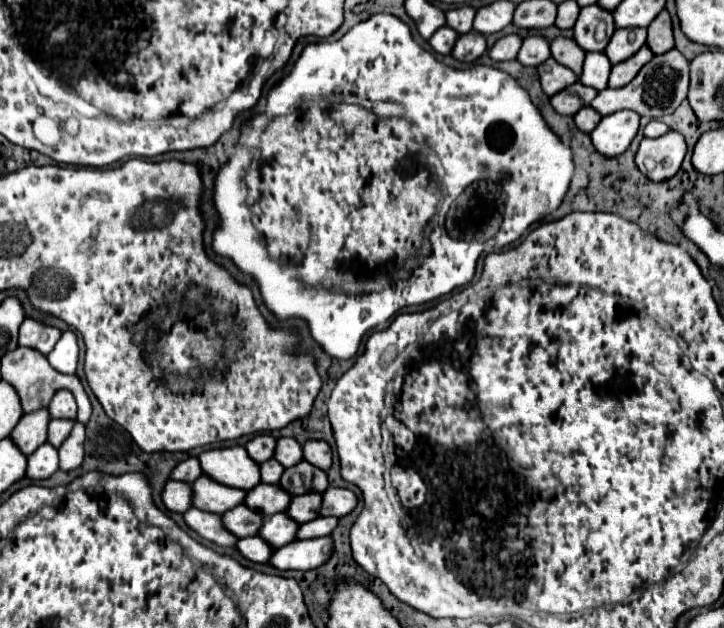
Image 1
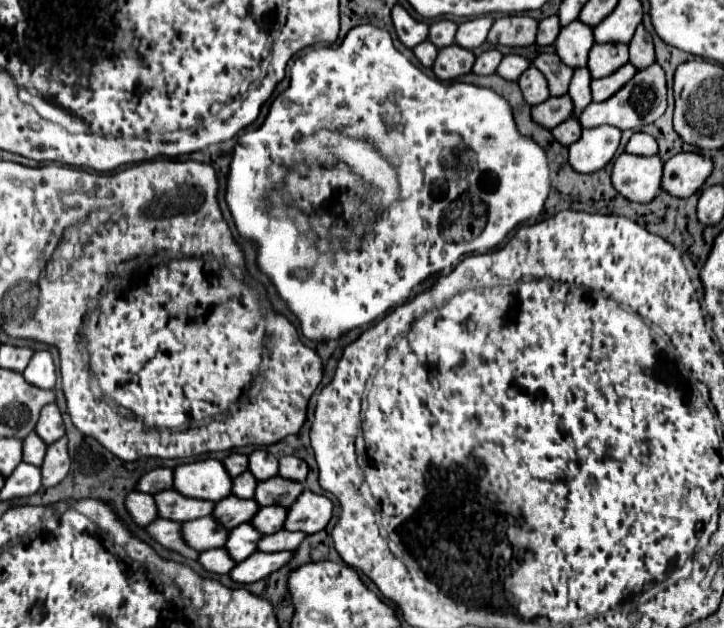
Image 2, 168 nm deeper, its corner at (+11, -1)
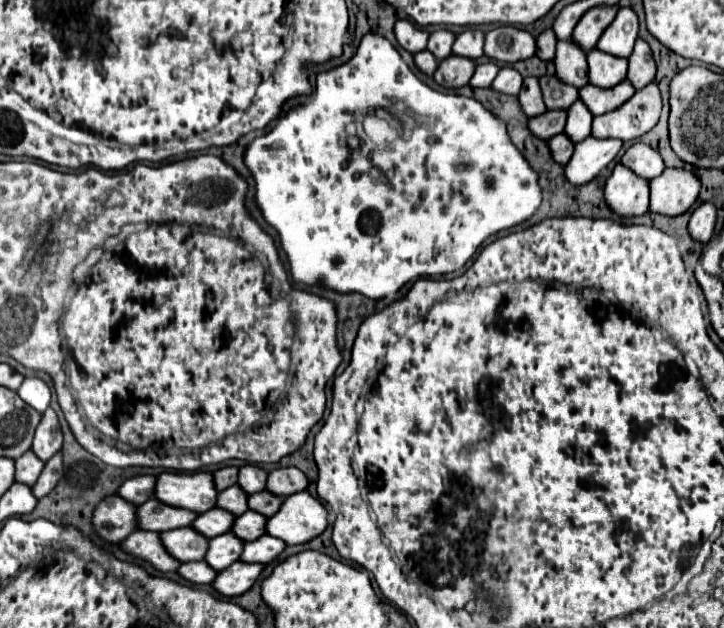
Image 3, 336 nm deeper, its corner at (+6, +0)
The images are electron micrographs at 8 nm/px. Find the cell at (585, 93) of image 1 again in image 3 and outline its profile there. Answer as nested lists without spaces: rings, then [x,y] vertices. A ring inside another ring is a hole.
[[[546,110],[542,116],[534,116],[528,122],[528,128],[534,136],[542,138],[542,140],[550,140],[554,134],[564,132],[564,124],[566,124],[566,112],[562,110]]]

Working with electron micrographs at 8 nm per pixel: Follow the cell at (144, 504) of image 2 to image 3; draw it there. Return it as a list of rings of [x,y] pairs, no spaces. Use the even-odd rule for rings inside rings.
[[[122,496],[104,498],[94,510],[94,528],[108,542],[122,542],[138,528],[136,506]]]

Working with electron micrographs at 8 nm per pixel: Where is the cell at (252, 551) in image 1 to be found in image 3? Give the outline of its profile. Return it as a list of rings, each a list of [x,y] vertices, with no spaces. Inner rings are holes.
[[[204,560],[182,564],[178,568],[178,574],[196,584],[210,584],[218,576],[218,572],[214,572],[214,568],[210,568],[210,564],[204,564]]]

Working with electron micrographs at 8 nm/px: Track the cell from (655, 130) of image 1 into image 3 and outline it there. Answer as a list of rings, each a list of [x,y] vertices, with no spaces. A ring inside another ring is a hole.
[[[636,142],[634,146],[630,146],[622,160],[620,160],[624,166],[628,166],[630,170],[638,172],[638,176],[642,178],[656,178],[662,174],[664,170],[664,162],[662,162],[662,156],[648,144],[642,144],[642,142]]]

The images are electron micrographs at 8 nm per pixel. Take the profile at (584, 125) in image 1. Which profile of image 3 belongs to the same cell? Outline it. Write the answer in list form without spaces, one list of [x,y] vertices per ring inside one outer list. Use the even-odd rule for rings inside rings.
[[[564,132],[558,134],[558,136],[552,136],[552,138],[548,140],[548,146],[550,146],[550,150],[552,150],[554,160],[560,162],[560,164],[566,164],[566,162],[570,160],[572,152],[574,152],[574,142],[572,142]]]

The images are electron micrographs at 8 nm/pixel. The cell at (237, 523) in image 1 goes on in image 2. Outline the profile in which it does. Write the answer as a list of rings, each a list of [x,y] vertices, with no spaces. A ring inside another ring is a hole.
[[[201,517],[195,521],[183,523],[181,537],[191,549],[195,549],[197,553],[203,553],[215,547],[223,547],[225,529],[221,529],[221,525],[217,525],[217,521],[213,521],[211,517]]]

